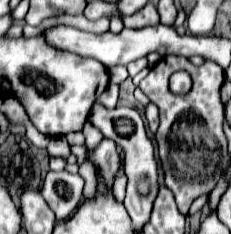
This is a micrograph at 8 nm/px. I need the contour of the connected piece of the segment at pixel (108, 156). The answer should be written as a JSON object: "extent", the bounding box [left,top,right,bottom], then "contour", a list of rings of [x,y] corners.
{"extent":[77,138,121,190],"contour":[[[103,138],[101,144],[99,144],[93,152],[85,152],[85,150],[81,152],[81,150],[77,150],[77,156],[79,156],[79,164],[81,164],[83,158],[87,156],[87,158],[95,164],[95,168],[101,170],[101,174],[105,176],[107,186],[109,186],[109,190],[111,190],[115,172],[121,168],[121,158],[119,158],[119,154],[117,154],[115,142],[109,140],[109,138]]]}

